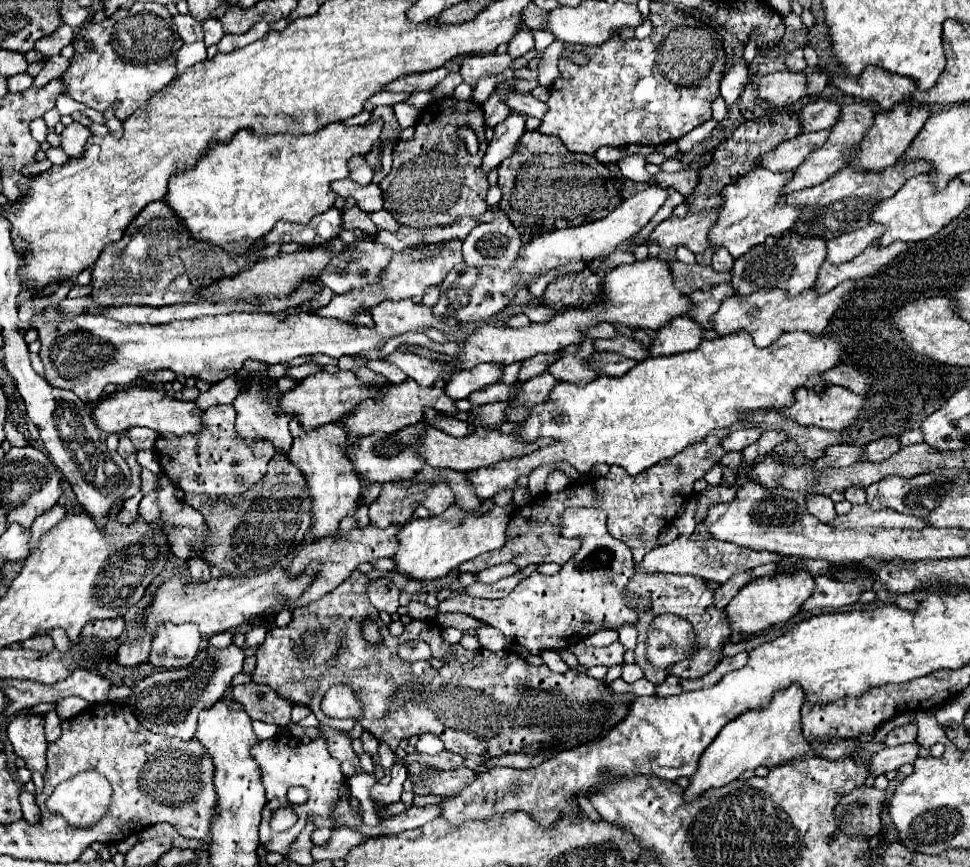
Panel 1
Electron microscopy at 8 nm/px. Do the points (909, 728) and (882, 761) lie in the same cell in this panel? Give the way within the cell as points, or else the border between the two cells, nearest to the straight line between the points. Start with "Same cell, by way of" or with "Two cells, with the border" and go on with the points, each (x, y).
Two cells, with the border (887, 748), (897, 747), (898, 745), (905, 745), (906, 743), (916, 742)

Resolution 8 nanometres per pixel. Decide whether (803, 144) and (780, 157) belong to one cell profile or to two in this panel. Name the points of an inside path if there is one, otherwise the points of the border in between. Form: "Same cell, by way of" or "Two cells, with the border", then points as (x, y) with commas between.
Same cell, by way of (792, 146)

